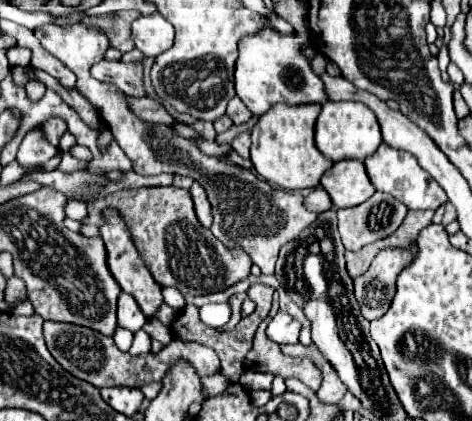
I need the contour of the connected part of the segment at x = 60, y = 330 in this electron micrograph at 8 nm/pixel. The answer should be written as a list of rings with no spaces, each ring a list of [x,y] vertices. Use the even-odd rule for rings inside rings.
[[[45,322],[43,324],[43,336],[45,344],[51,352],[51,356],[75,378],[85,380],[93,384],[95,388],[103,386],[129,386],[129,388],[141,388],[143,384],[149,382],[159,382],[163,376],[169,372],[169,368],[179,360],[189,356],[189,364],[199,372],[199,376],[211,376],[220,370],[220,360],[216,352],[201,346],[201,344],[187,344],[181,342],[173,336],[173,342],[161,350],[161,354],[141,354],[141,356],[131,356],[127,352],[121,352],[115,342],[91,328],[75,326],[75,324],[59,324],[59,322]]]

